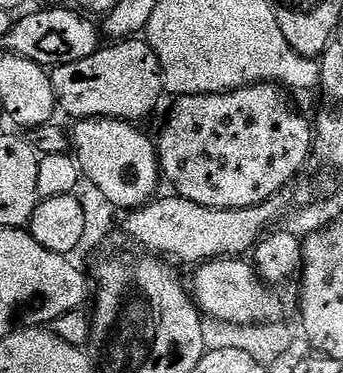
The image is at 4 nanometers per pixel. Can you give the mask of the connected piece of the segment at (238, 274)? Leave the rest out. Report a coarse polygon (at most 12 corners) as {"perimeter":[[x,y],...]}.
{"perimeter":[[240,257],[195,268],[190,292],[207,317],[281,320],[281,297]]}

